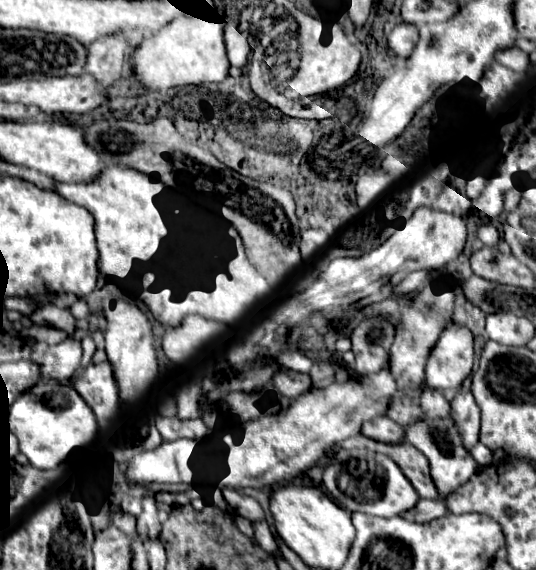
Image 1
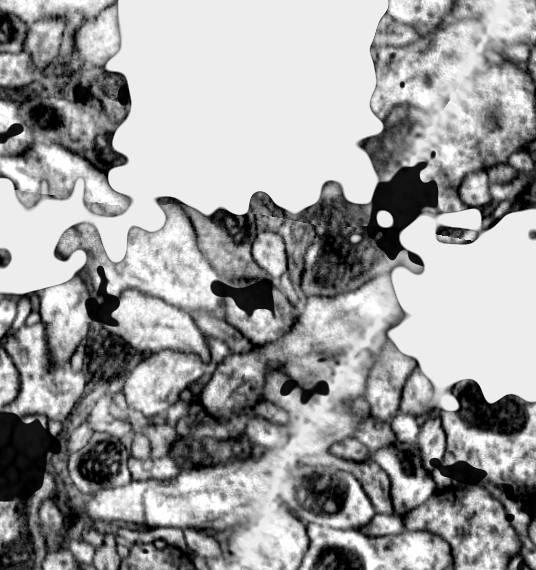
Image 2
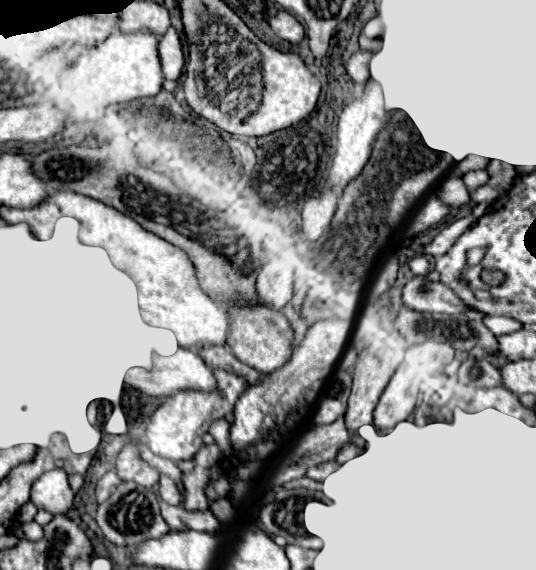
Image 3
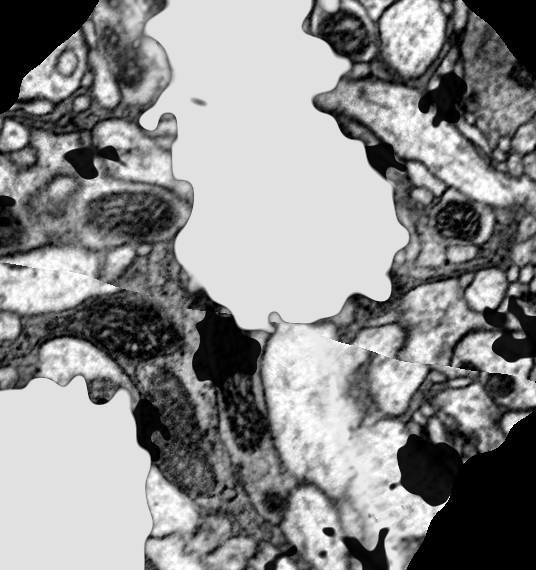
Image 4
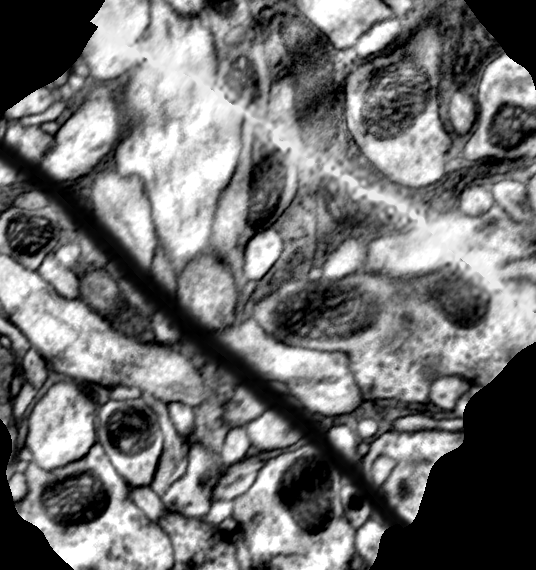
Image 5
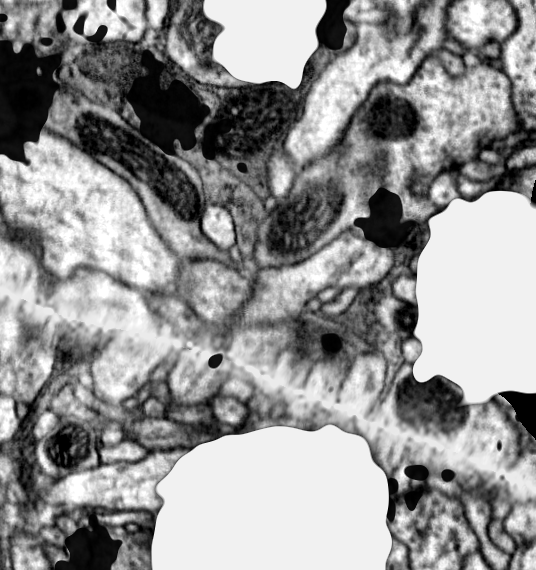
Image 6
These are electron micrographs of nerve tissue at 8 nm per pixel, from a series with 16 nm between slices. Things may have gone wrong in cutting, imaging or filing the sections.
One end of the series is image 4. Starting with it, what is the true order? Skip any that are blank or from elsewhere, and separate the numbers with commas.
4, 6, 5, 2, 1, 3

